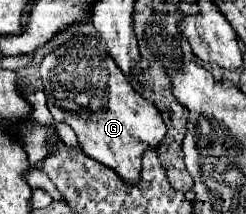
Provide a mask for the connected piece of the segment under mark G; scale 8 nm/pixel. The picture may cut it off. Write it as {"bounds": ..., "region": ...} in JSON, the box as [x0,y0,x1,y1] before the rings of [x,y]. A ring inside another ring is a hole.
{"bounds":[41,36,167,186],"region":[[[99,36],[73,38],[71,42],[63,44],[59,50],[55,50],[43,58],[41,80],[45,86],[45,94],[47,94],[47,106],[53,114],[53,118],[57,122],[69,124],[75,130],[81,150],[89,158],[97,160],[99,164],[105,164],[107,168],[115,170],[127,186],[135,186],[141,178],[141,158],[143,158],[145,150],[159,148],[159,144],[163,142],[163,138],[167,134],[167,126],[163,124],[161,112],[151,102],[141,98],[133,90],[133,86],[127,82],[123,72],[115,66],[113,58],[107,54],[105,42]]]}

